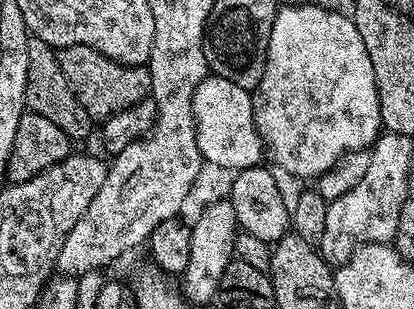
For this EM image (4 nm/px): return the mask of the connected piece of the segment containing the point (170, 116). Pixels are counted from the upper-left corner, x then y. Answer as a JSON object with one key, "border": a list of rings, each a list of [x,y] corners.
{"border":[[[157,109],[157,120],[153,123],[153,128],[142,139],[137,139],[127,145],[127,149],[112,156],[108,164],[109,172],[99,193],[95,193],[95,201],[87,205],[83,217],[75,221],[75,229],[67,233],[63,249],[59,249],[56,270],[65,277],[80,277],[89,271],[101,271],[108,263],[115,262],[124,251],[129,251],[140,243],[142,246],[158,225],[182,214],[181,210],[193,191],[193,182],[201,175],[201,167],[203,168],[203,160],[199,153],[195,113],[163,113],[163,109]]]}

